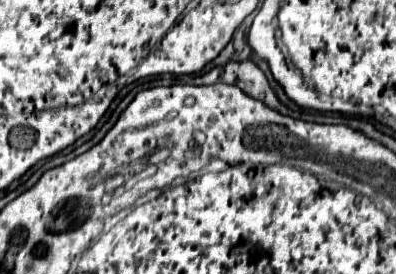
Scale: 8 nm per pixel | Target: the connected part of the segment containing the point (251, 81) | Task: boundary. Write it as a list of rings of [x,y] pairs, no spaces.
[[[245,59],[241,63],[239,61],[229,61],[225,67],[213,67],[207,73],[191,77],[191,83],[195,83],[195,85],[211,85],[211,83],[219,83],[219,81],[237,83],[247,95],[251,95],[255,99],[261,99],[263,103],[277,109],[279,113],[289,113],[291,115],[291,111],[275,95],[275,91],[269,85],[265,73],[253,63],[253,59]]]

